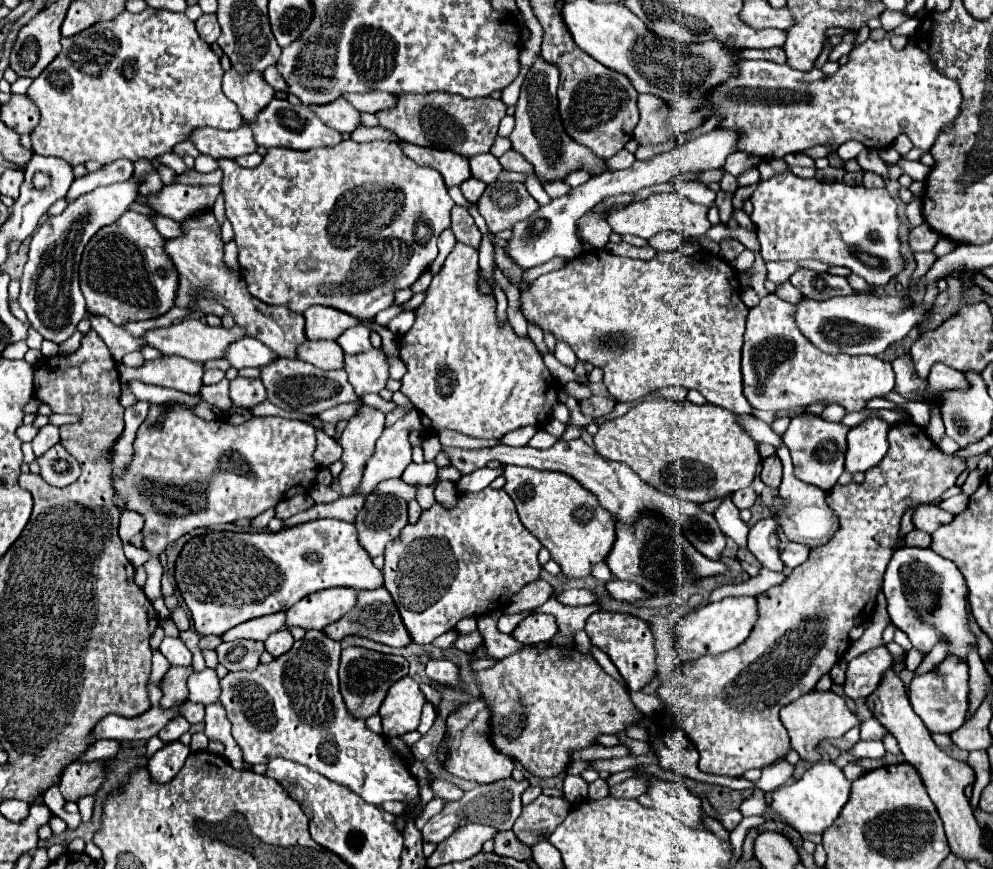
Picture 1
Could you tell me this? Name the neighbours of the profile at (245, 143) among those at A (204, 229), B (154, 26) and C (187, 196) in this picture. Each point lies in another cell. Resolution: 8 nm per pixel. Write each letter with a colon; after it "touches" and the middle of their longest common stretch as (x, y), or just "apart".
A: apart
B: touches (212, 127)
C: apart

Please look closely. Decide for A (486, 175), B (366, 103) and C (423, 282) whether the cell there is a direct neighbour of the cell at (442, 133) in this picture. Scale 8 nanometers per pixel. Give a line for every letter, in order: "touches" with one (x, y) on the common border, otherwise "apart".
A: touches (478, 154)
B: touches (388, 108)
C: apart

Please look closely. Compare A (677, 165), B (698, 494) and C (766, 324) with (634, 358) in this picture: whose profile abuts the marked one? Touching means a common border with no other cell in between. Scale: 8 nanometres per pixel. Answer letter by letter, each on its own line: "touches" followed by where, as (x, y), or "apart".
A: touches (575, 257)
B: touches (723, 407)
C: touches (741, 363)

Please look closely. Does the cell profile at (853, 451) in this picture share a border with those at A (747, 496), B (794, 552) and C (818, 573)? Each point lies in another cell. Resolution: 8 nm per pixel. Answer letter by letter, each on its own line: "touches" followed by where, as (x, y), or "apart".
A: apart
B: apart
C: touches (884, 454)

